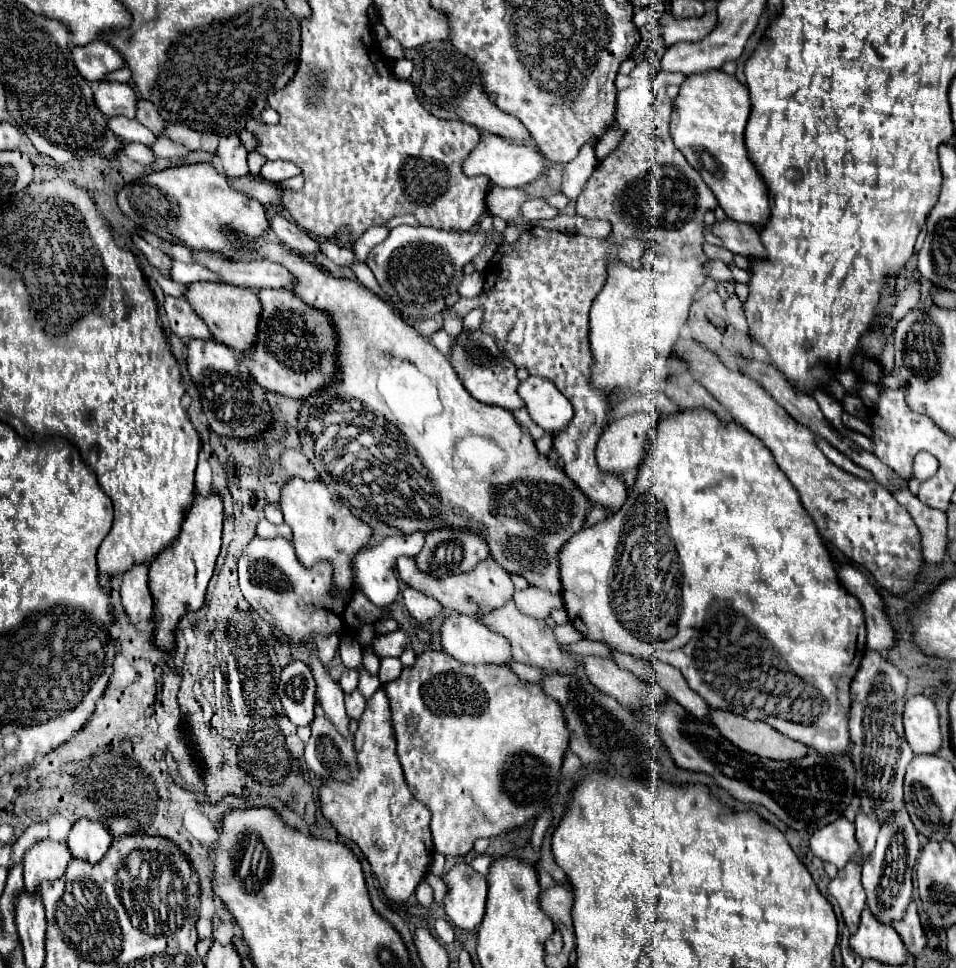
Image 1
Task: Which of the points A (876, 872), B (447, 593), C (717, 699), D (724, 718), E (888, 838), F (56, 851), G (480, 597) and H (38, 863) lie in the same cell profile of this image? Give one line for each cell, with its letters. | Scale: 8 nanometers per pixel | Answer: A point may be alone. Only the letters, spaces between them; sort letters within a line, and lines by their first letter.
A E
B G
C
D
F H

